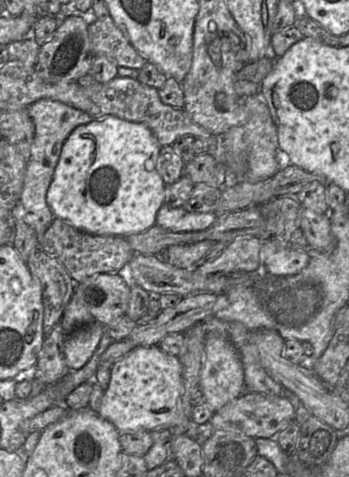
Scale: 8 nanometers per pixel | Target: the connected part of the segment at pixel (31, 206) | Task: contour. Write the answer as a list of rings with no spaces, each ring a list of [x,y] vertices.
[[[40,99],[29,105],[26,110],[34,123],[35,134],[30,147],[30,156],[27,160],[20,203],[24,209],[24,220],[35,230],[39,245],[39,238],[42,237],[55,218],[46,202],[46,194],[52,181],[62,146],[77,126],[87,124],[94,118],[82,110],[51,99]]]

